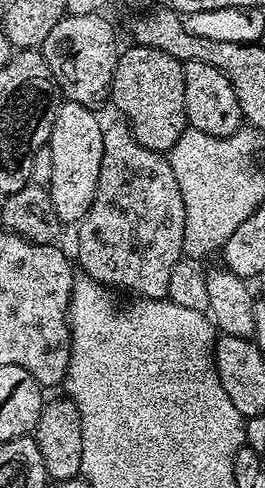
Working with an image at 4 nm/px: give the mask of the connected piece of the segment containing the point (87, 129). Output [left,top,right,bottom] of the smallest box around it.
[49,100,105,226]

